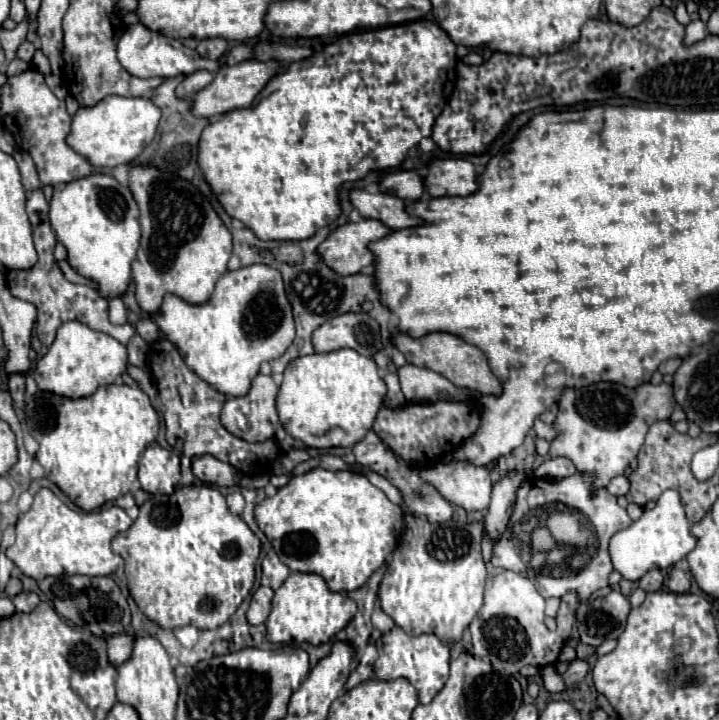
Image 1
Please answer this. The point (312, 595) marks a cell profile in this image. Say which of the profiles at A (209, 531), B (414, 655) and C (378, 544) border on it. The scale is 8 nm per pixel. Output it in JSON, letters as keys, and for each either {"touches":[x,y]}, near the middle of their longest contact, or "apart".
{"A":"apart","B":"apart","C":{"touches":[322,578]}}

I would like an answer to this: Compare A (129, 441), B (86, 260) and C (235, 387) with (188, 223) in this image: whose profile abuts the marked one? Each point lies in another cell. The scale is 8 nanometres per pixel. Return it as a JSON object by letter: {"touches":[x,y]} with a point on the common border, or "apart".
{"A":"apart","B":{"touches":[136,252]},"C":{"touches":[186,299]}}

